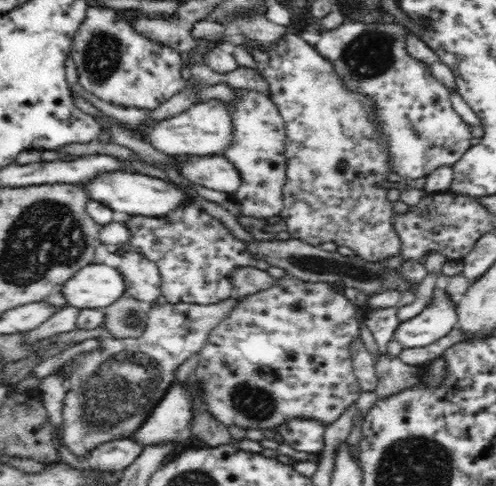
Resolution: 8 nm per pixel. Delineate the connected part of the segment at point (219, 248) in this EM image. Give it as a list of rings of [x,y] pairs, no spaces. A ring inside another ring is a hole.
[[[192,202],[168,212],[168,216],[130,216],[126,225],[132,231],[131,248],[158,267],[160,290],[170,304],[216,304],[231,298],[235,295],[231,272],[256,264],[246,242],[236,239],[218,219]]]

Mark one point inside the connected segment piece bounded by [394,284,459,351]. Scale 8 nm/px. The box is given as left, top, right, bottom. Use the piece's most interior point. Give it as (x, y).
(438, 318)

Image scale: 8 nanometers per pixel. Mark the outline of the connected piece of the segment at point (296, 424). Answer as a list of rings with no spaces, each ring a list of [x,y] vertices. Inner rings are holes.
[[[292,418],[278,425],[277,432],[284,444],[289,444],[294,450],[318,454],[324,446],[325,426],[311,418]]]

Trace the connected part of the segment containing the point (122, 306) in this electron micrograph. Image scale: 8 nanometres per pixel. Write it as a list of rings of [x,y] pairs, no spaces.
[[[123,295],[106,307],[105,328],[120,341],[142,336],[148,320],[148,305],[136,298]]]

